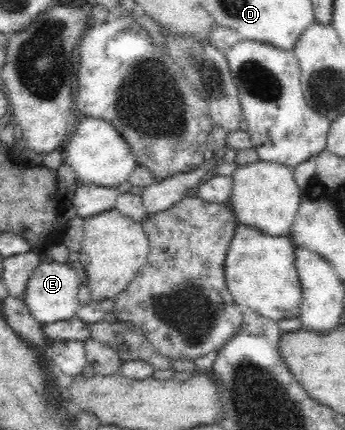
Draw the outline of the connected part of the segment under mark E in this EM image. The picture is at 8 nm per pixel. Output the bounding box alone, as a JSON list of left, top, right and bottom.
[22,261,82,325]

